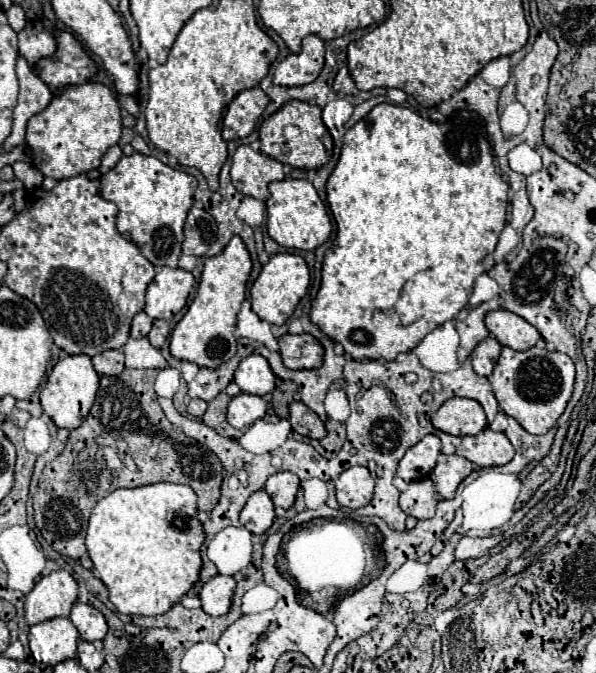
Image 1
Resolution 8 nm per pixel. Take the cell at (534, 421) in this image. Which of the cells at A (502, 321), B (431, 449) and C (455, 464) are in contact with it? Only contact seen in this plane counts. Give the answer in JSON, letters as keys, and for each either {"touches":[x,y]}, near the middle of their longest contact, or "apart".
{"A":{"touches":[517,350]},"B":"apart","C":"apart"}

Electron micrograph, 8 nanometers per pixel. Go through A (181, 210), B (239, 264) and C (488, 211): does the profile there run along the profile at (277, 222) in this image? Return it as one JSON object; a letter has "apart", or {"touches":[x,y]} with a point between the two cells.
{"A":"apart","B":"apart","C":{"touches":[329,212]}}

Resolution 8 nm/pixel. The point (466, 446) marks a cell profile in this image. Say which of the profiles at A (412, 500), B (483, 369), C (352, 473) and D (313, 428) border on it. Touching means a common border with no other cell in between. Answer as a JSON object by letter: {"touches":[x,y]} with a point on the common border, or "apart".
{"A":"apart","B":"apart","C":"apart","D":"apart"}

